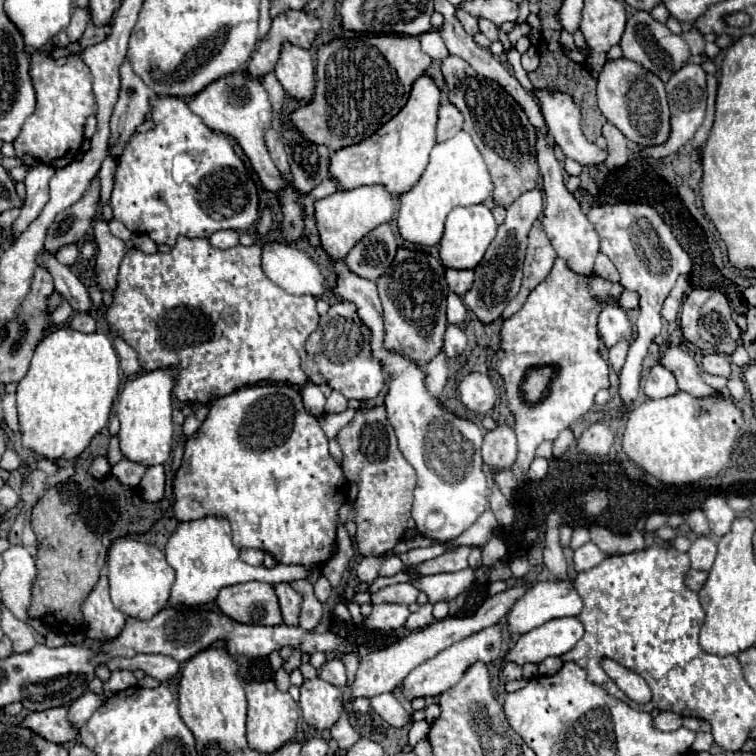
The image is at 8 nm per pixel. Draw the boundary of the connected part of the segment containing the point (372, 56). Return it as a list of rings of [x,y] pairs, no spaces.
[[[359,36],[349,40],[335,40],[317,50],[317,86],[313,102],[299,106],[291,114],[291,122],[311,142],[327,146],[331,152],[357,144],[377,132],[389,122],[409,100],[413,82],[427,72],[431,58],[421,50],[417,36]]]

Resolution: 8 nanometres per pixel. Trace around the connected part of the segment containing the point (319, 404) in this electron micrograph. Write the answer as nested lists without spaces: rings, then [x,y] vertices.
[[[305,384],[303,386],[303,390],[301,390],[301,396],[303,396],[303,404],[305,404],[305,410],[311,414],[311,416],[315,416],[315,418],[319,418],[319,416],[323,416],[323,408],[325,408],[325,396],[323,396],[323,392],[319,390],[319,386],[317,384]]]

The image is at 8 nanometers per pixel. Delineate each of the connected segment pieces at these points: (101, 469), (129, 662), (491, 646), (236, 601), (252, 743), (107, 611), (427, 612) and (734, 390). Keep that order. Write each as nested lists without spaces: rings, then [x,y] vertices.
[[[103,456],[95,458],[95,460],[91,462],[91,466],[89,466],[89,474],[91,474],[93,478],[97,478],[97,480],[107,478],[107,476],[109,476],[109,472],[111,472],[111,466],[107,464],[107,460],[105,460]]]
[[[137,654],[133,658],[113,658],[107,662],[109,670],[127,668],[127,670],[143,670],[147,676],[157,678],[161,682],[171,680],[179,672],[179,662],[171,656],[161,654]]]
[[[493,624],[481,632],[471,634],[469,638],[445,648],[443,652],[439,652],[435,658],[427,660],[425,664],[417,666],[405,680],[403,680],[403,692],[405,696],[411,700],[415,696],[437,696],[443,694],[445,690],[453,688],[461,676],[475,664],[475,662],[483,662],[489,664],[493,660],[497,660],[501,656],[501,644],[503,644],[503,626],[501,624]]]
[[[265,582],[227,586],[219,592],[217,604],[225,616],[243,624],[277,626],[283,622],[275,590]]]
[[[273,680],[249,682],[245,686],[245,692],[247,692],[247,700],[249,700],[249,708],[247,708],[247,742],[249,742],[249,748],[263,752],[263,754],[271,754],[295,736],[297,720],[299,720],[299,708],[287,692],[277,690]]]
[[[105,572],[83,602],[81,612],[85,618],[85,634],[97,642],[117,636],[127,620],[127,616],[117,610],[109,598],[109,582]]]
[[[427,602],[425,606],[421,606],[417,612],[413,612],[413,614],[409,616],[409,620],[405,622],[405,628],[407,628],[409,632],[417,632],[417,630],[429,626],[433,620],[435,620],[435,618],[433,618],[433,614],[431,614],[431,604]]]
[[[731,378],[727,390],[729,390],[729,394],[731,394],[731,398],[733,398],[735,402],[739,402],[739,400],[745,396],[745,384],[743,384],[741,378]]]

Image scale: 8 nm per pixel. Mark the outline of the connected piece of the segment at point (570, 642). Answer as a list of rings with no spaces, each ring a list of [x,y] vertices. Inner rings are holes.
[[[555,618],[523,634],[515,648],[505,654],[505,660],[521,666],[525,662],[539,664],[549,656],[563,656],[577,644],[577,640],[581,640],[581,636],[583,624],[577,618]]]

